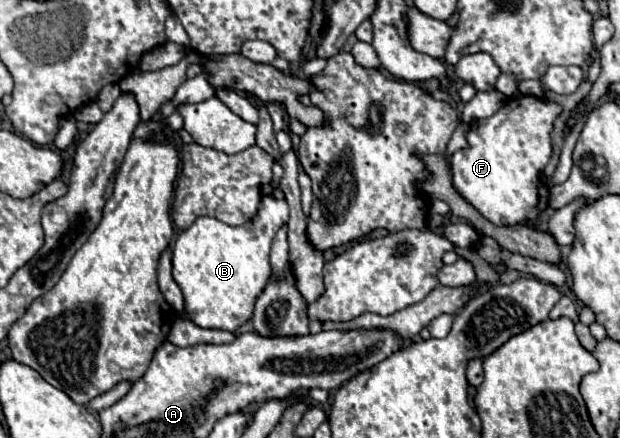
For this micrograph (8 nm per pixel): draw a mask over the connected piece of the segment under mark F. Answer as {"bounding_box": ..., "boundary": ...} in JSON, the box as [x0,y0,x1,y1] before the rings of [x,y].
{"bounding_box":[451,96,563,226],"boundary":[[[513,96],[493,116],[475,120],[467,132],[467,148],[457,150],[451,158],[453,186],[457,192],[497,226],[513,226],[523,220],[535,222],[537,214],[547,208],[547,188],[539,184],[539,172],[551,158],[551,130],[561,112],[563,108],[555,102],[543,102],[535,96]]]}

